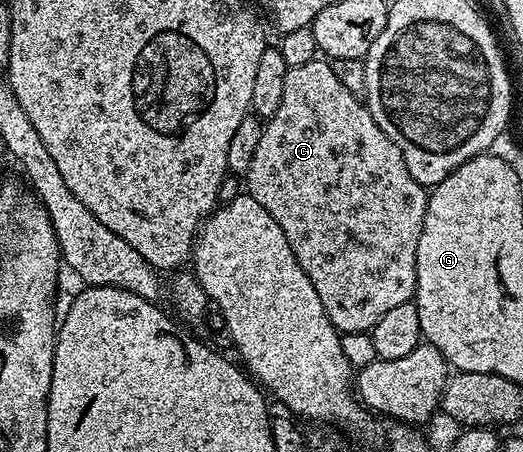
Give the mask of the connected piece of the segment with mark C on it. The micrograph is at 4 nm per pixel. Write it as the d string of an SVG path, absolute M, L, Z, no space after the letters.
M314 60L307 64L290 66L287 72L287 80L283 87L283 101L279 104L279 109L275 111L275 116L271 116L264 123L261 135L259 136L259 145L255 148L255 160L251 160L249 170L243 176L243 182L246 182L247 193L283 228L287 236L287 244L291 244L291 252L295 252L295 260L299 260L299 268L307 272L311 284L315 284L315 292L319 292L319 300L323 300L323 308L331 320L331 324L341 334L350 334L351 332L369 332L372 331L379 320L383 320L386 312L391 312L391 308L396 308L398 304L410 301L417 293L417 249L419 248L419 236L423 232L423 220L425 219L425 209L429 203L426 187L418 184L415 176L407 172L407 160L403 160L403 152L375 124L368 106L358 95L347 92L343 88L343 80L335 76L332 65L325 60Z

